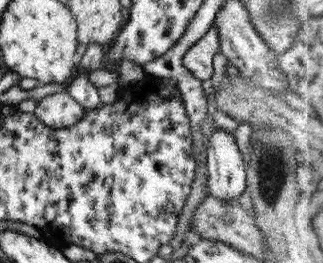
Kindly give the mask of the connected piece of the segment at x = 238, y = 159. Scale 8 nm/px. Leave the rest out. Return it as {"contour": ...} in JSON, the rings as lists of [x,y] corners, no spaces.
{"contour":[[[215,127],[206,149],[209,193],[223,201],[235,200],[247,190],[243,155],[235,142],[230,132]]]}

